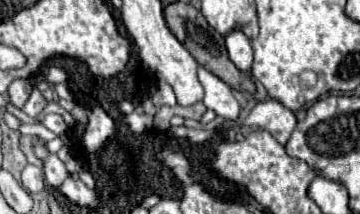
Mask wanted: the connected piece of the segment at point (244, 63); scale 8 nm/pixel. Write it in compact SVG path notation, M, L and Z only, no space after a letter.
M233 31L231 35L227 35L225 45L227 45L229 59L235 63L235 67L237 67L239 71L247 73L247 71L251 69L251 61L253 61L251 41L243 35L243 31Z

